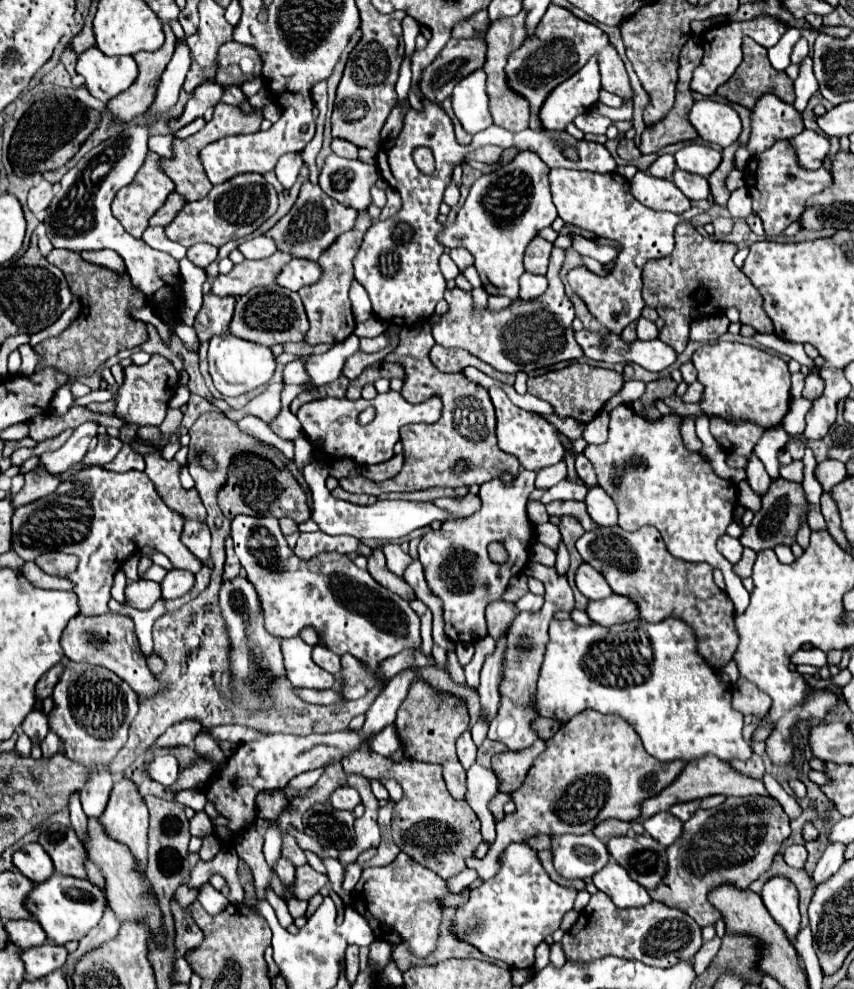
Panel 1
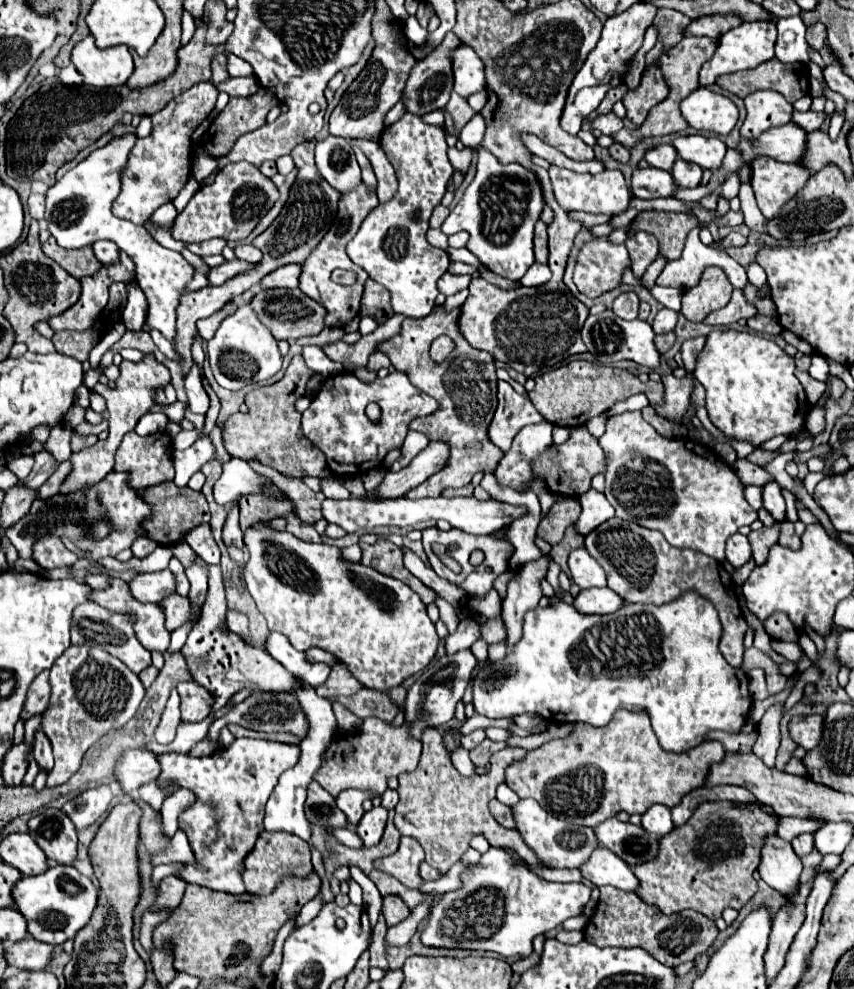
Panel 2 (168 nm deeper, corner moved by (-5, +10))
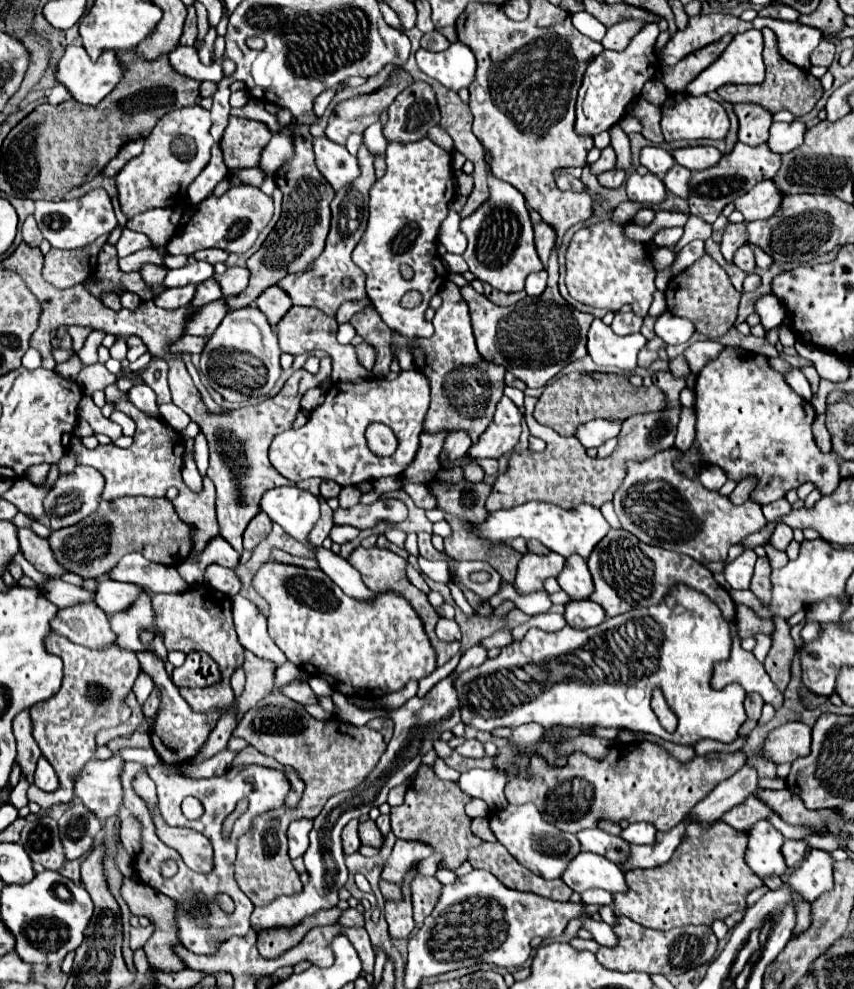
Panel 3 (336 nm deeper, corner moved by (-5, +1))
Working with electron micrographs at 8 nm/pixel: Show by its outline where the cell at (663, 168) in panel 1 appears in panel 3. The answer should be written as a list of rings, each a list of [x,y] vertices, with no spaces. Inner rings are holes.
[[[653,145],[641,149],[639,161],[641,161],[641,165],[645,165],[651,173],[655,173],[657,177],[663,177],[663,175],[675,165],[675,159],[671,157],[669,151],[665,151],[665,149],[661,149],[661,147],[653,147]]]

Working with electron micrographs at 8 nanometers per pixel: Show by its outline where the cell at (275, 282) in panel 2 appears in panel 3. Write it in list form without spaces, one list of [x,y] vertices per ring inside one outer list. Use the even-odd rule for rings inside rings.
[[[277,285],[267,287],[259,297],[257,297],[257,307],[265,313],[269,323],[275,327],[275,323],[289,311],[291,307],[291,297]]]

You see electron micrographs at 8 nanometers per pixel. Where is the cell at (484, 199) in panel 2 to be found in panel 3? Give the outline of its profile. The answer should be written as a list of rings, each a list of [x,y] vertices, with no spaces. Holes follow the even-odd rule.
[[[485,149],[485,163],[487,163],[487,183],[489,183],[489,199],[481,203],[481,207],[471,213],[469,217],[461,219],[459,227],[465,233],[469,245],[463,253],[463,259],[469,265],[469,271],[487,281],[491,287],[513,293],[523,291],[525,279],[529,273],[543,269],[535,245],[533,245],[533,225],[527,209],[527,201],[521,191],[517,191],[511,183],[499,181],[489,171],[489,153]]]

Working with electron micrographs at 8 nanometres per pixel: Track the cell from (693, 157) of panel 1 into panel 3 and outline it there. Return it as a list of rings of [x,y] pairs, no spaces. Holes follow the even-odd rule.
[[[685,147],[685,149],[675,149],[671,155],[679,165],[691,171],[703,171],[715,167],[723,157],[723,153],[717,151],[715,147]]]

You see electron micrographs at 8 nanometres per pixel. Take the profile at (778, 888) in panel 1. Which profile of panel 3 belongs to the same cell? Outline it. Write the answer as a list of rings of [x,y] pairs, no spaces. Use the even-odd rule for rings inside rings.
[[[767,821],[755,823],[755,827],[749,829],[749,845],[745,851],[745,861],[751,867],[751,871],[759,879],[769,879],[769,877],[781,877],[787,871],[781,845],[783,845],[783,835],[771,827]]]

